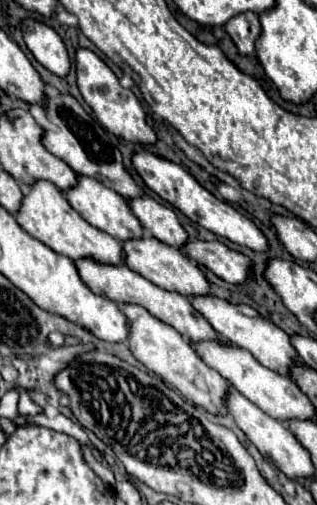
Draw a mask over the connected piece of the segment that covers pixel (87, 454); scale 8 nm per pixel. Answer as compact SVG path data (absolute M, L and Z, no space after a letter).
M81 445L81 449L83 451L83 455L89 466L95 471L97 476L105 483L105 485L109 488L113 488L116 480L112 470L108 466L102 467L101 463L98 462L93 454L92 451L85 447L85 445Z

